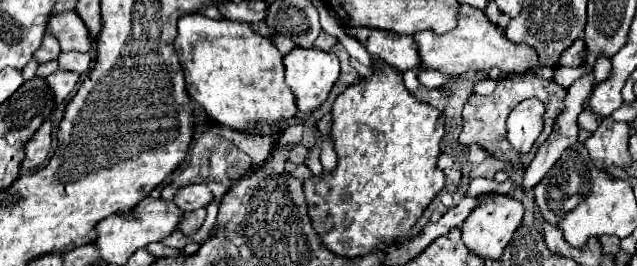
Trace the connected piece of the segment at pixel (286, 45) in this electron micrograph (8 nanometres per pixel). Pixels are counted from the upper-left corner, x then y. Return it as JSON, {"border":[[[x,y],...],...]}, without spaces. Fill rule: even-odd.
{"border":[[[276,35],[276,39],[272,39],[272,41],[274,41],[274,45],[278,47],[278,51],[280,51],[282,55],[288,55],[292,49],[298,47],[292,39],[288,39],[288,37],[284,37],[284,35]]]}

